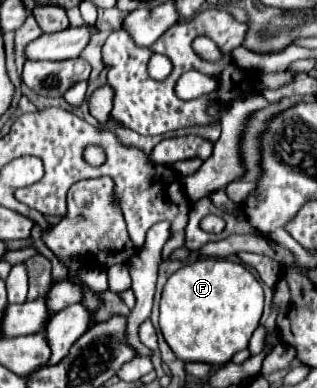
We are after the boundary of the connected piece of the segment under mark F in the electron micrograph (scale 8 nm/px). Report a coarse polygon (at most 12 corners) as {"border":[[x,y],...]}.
{"border":[[228,258],[176,270],[160,330],[176,358],[248,348],[260,282]]}

